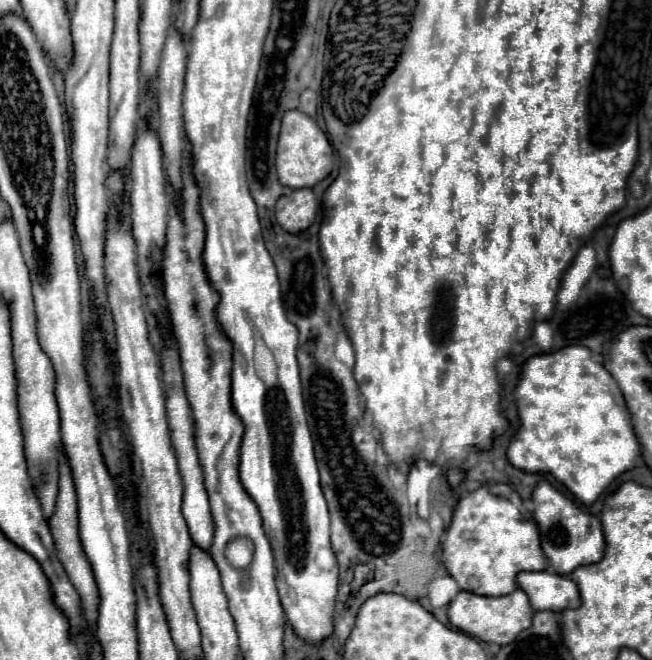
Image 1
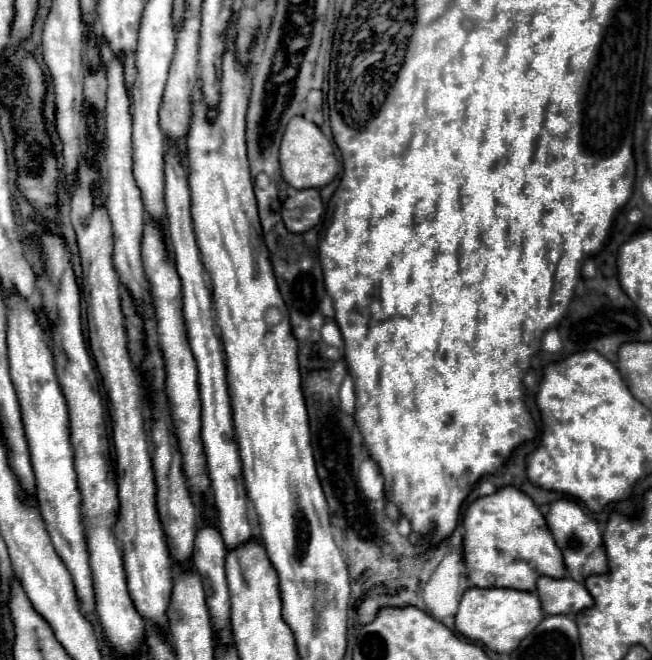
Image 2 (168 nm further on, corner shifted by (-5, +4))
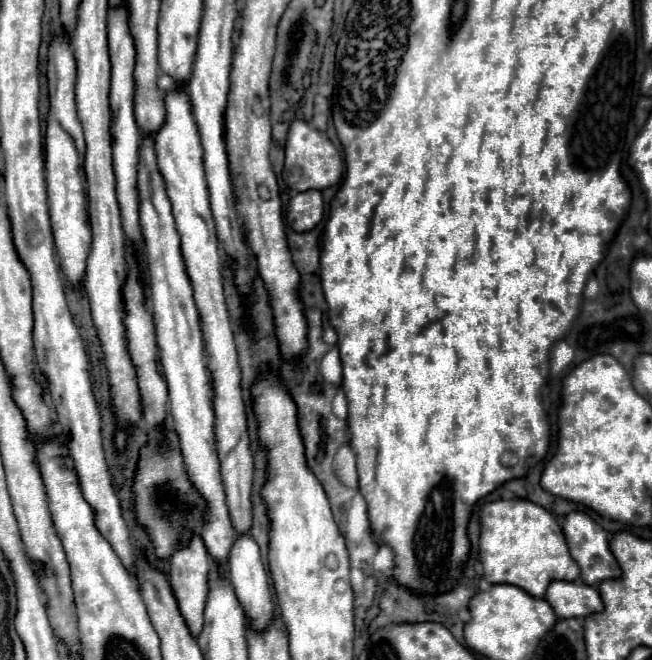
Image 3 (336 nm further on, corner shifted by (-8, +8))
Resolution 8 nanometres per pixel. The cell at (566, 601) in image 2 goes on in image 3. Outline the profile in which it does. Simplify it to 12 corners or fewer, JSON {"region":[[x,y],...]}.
{"region":[[582,581],[550,583],[546,601],[560,619],[604,609],[598,589]]}

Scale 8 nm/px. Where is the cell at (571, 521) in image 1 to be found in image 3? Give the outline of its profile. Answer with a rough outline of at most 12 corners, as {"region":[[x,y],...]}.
{"region":[[586,513],[564,519],[580,579],[620,579],[606,531]]}

